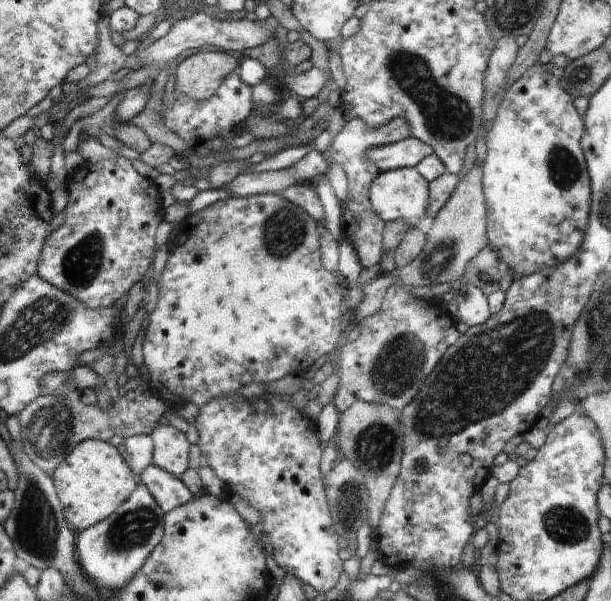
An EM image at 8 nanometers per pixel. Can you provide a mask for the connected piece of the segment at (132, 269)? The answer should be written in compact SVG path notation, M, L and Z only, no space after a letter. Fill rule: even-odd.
M125 157L81 163L73 173L67 173L63 181L69 193L63 211L64 222L47 240L37 275L51 285L66 290L78 301L83 301L87 309L109 307L121 299L135 285L135 281L141 281L151 265L155 251L155 233L163 211L161 191L153 180L141 177L131 165L130 159Z

